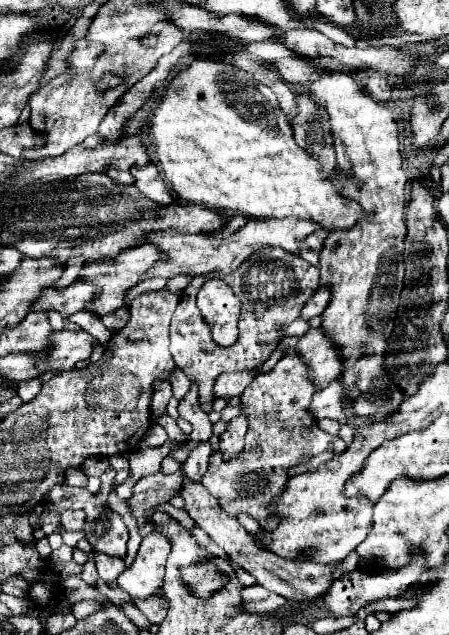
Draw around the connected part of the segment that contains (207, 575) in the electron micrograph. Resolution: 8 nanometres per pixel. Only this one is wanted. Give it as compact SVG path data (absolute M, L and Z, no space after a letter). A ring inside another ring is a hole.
M202 561L182 569L182 579L186 587L198 597L208 597L212 591L220 589L226 583L226 577L210 561Z

